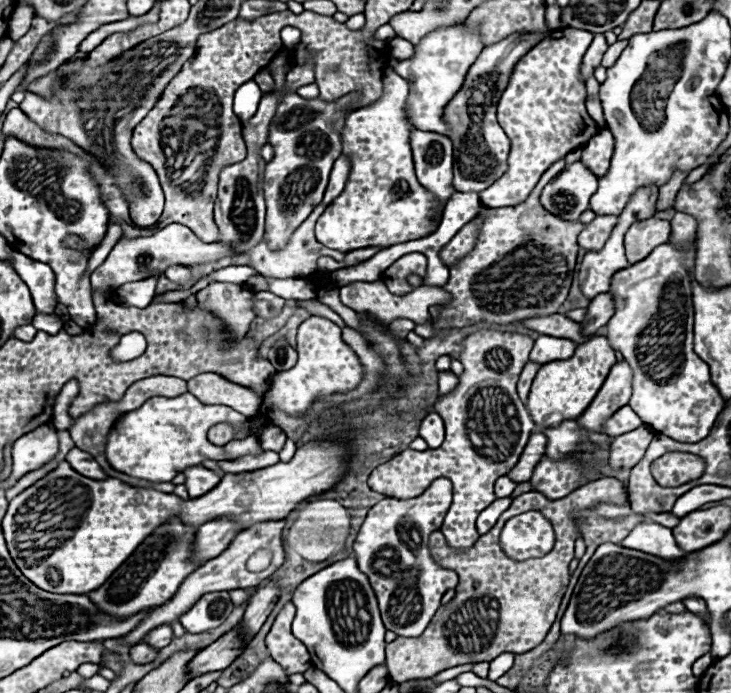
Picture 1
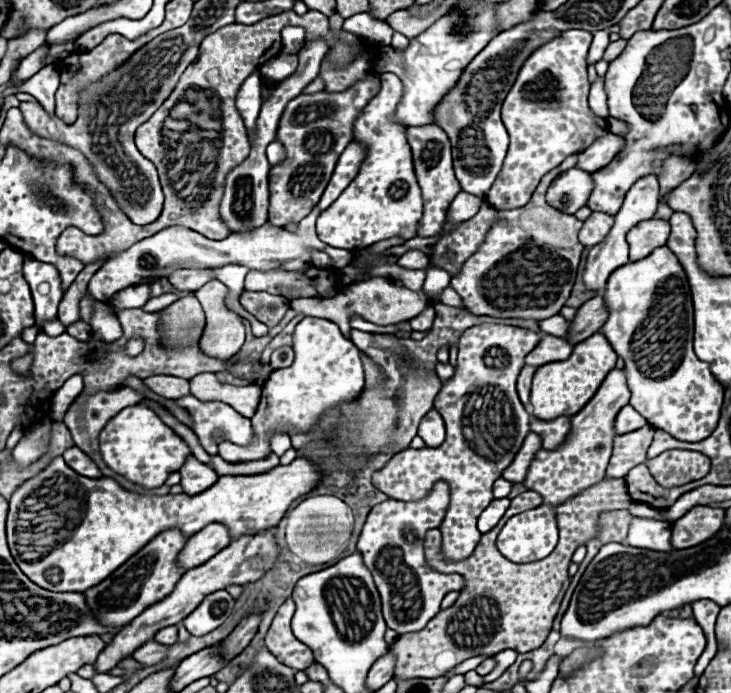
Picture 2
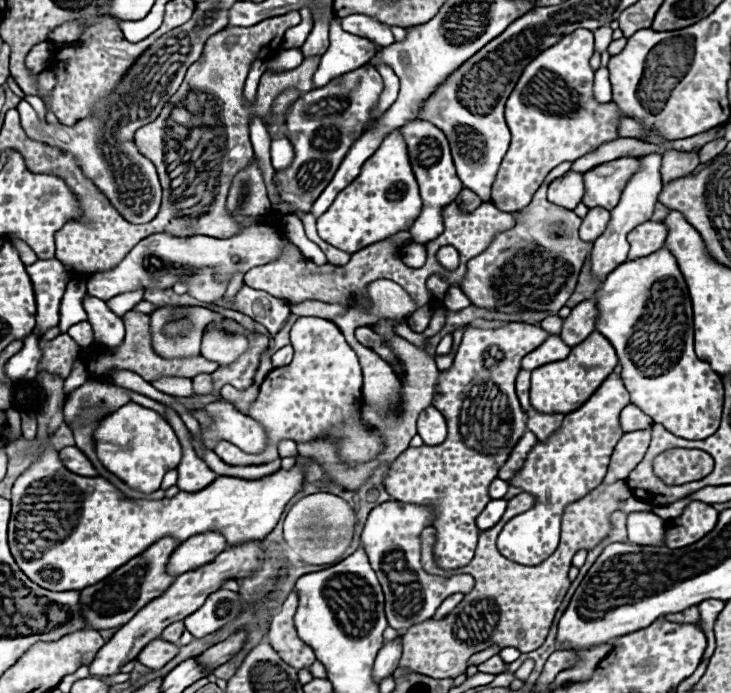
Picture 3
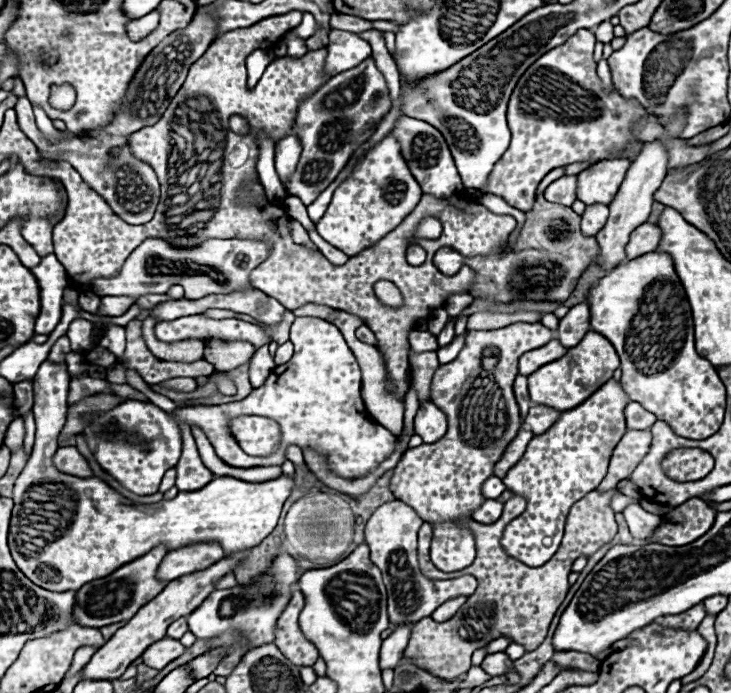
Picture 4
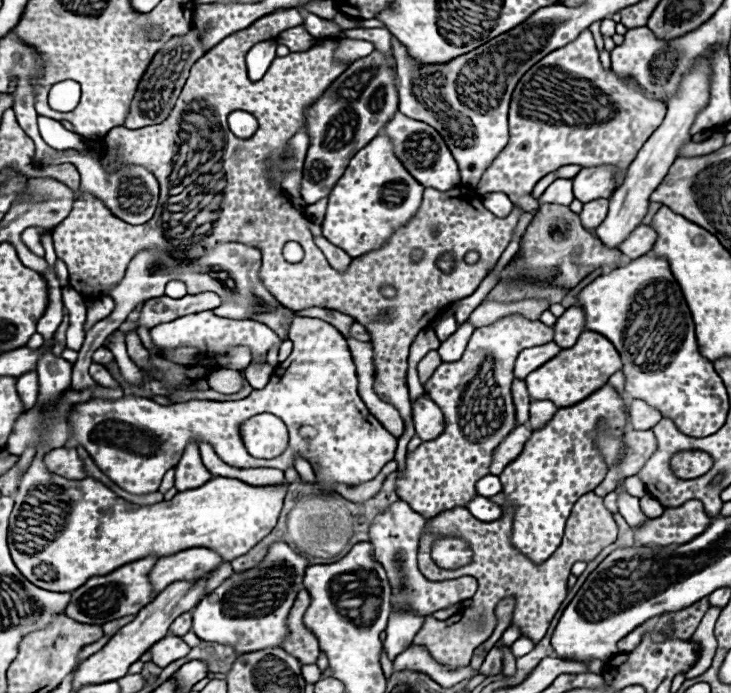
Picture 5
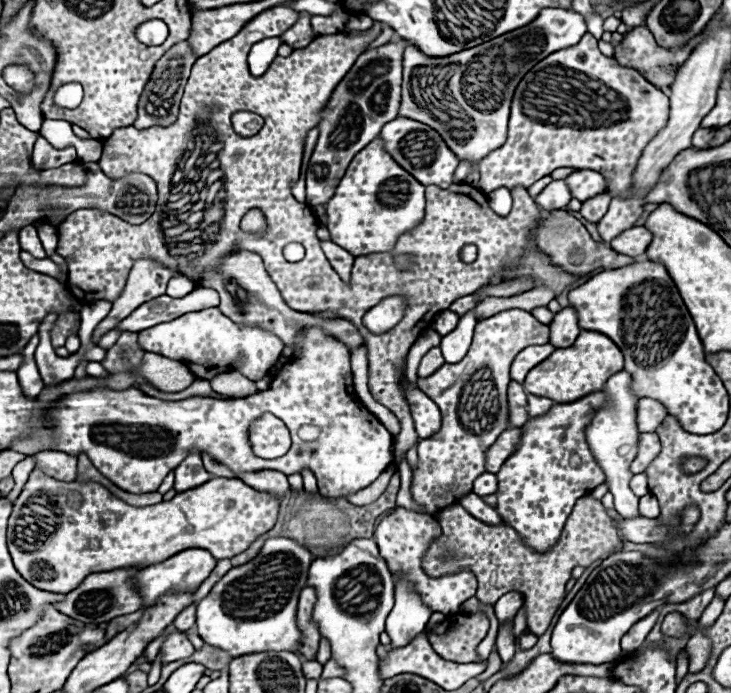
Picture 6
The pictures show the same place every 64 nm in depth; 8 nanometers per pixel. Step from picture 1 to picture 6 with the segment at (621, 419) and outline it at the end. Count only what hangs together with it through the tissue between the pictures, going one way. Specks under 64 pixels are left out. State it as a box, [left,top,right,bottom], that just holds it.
[638,398,668,432]

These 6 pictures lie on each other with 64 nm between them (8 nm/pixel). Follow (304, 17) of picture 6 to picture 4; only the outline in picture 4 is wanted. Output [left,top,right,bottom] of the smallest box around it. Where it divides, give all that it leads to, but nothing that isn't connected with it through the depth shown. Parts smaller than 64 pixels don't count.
[284,32,308,58]

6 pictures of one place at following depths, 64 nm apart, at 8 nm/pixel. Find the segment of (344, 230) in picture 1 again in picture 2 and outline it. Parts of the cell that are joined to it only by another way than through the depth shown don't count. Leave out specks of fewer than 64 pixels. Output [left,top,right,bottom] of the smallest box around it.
[316,72,424,252]

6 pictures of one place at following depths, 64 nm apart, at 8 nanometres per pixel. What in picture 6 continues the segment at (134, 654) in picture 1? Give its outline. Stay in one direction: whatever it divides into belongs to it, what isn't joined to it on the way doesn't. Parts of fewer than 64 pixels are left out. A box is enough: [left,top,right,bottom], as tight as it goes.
[160,632,194,664]

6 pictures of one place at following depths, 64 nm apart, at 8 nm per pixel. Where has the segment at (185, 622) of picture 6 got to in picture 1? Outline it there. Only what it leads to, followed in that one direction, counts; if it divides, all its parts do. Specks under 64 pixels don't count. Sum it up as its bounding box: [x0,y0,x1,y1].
[144,626,174,650]

